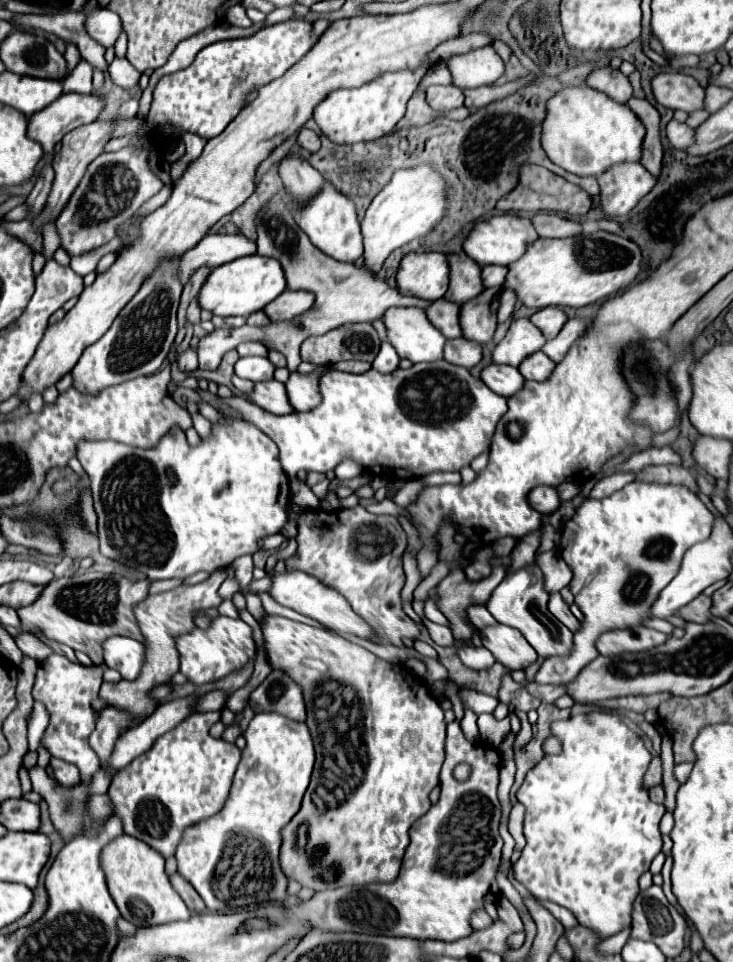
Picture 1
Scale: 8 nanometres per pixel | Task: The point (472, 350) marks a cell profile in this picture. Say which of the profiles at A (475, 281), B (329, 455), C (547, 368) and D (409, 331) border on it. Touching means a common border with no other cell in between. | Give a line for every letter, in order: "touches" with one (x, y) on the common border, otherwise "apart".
A: apart
B: touches (457, 365)
C: apart
D: touches (444, 349)

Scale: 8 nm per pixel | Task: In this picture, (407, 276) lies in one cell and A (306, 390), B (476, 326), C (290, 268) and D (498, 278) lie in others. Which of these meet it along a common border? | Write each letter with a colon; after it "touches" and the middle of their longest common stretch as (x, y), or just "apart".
A: apart
B: apart
C: touches (413, 295)
D: apart

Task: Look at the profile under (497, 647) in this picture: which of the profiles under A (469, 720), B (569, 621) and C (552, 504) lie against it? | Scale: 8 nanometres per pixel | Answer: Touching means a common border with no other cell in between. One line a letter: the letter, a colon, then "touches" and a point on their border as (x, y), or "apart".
A: apart
B: apart
C: apart

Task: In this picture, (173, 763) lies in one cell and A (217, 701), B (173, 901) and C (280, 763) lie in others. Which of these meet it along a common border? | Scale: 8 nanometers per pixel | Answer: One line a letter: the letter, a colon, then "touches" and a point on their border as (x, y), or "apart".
A: touches (207, 711)
B: touches (145, 843)
C: touches (214, 813)

